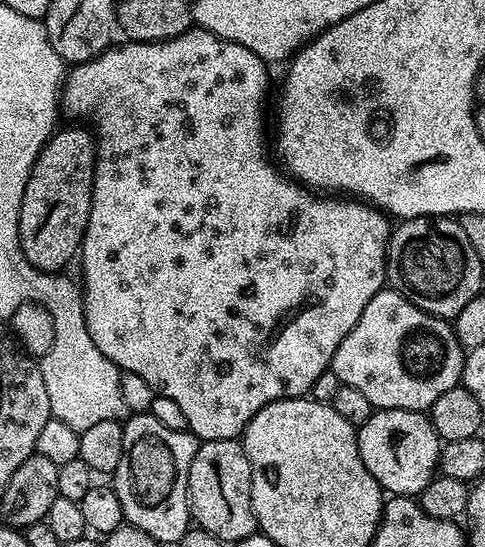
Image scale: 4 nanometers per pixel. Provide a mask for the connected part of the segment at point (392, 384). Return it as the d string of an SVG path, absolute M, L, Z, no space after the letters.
M385 289L370 297L370 305L362 309L362 317L358 317L358 325L346 333L342 345L332 358L331 371L345 387L359 389L368 398L373 408L410 409L427 412L446 393L446 389L454 389L460 381L464 364L465 348L456 339L453 324L447 319L439 319L436 315L418 309L399 291Z

